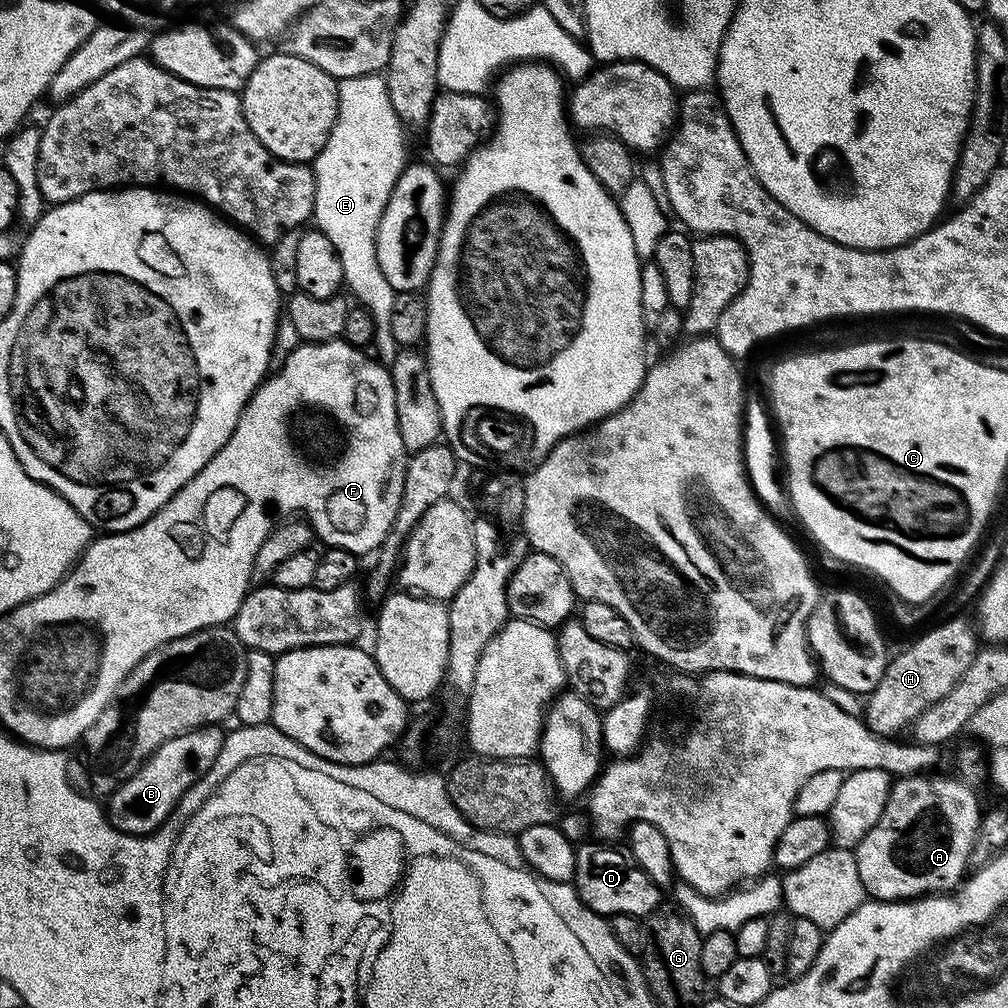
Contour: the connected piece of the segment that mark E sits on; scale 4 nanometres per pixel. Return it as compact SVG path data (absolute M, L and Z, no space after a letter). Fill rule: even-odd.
M383 75L346 78L338 83L338 114L330 130L330 138L314 161L316 193L312 215L315 227L322 234L326 234L330 242L334 242L334 250L338 250L338 258L342 258L344 288L352 291L351 299L359 307L366 309L371 316L377 318L387 318L393 312L396 297L390 282L386 282L382 274L382 266L378 266L376 231L378 222L382 218L382 210L386 210L390 190L394 190L394 182L398 182L398 178L404 173L410 160L404 135L406 129L394 114L394 106L390 106L388 82Z

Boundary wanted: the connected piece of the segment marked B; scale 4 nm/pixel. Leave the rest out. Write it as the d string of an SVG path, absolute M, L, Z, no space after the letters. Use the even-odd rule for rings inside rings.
M205 726L178 734L178 738L170 738L170 742L158 746L156 753L107 801L106 815L114 827L132 836L146 836L156 831L176 808L182 794L214 766L214 758L218 758L218 750L222 750L224 733L223 727Z

